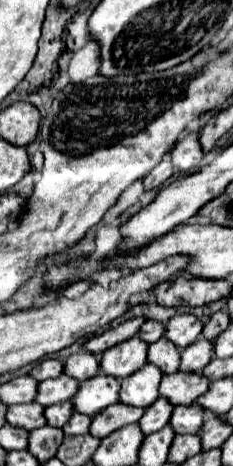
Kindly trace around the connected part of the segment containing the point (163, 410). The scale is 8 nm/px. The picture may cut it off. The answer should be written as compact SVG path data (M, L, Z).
M158 398L150 408L146 408L146 414L142 416L142 432L144 434L152 434L158 432L160 428L164 428L170 422L174 406L170 402L166 402L166 398Z

